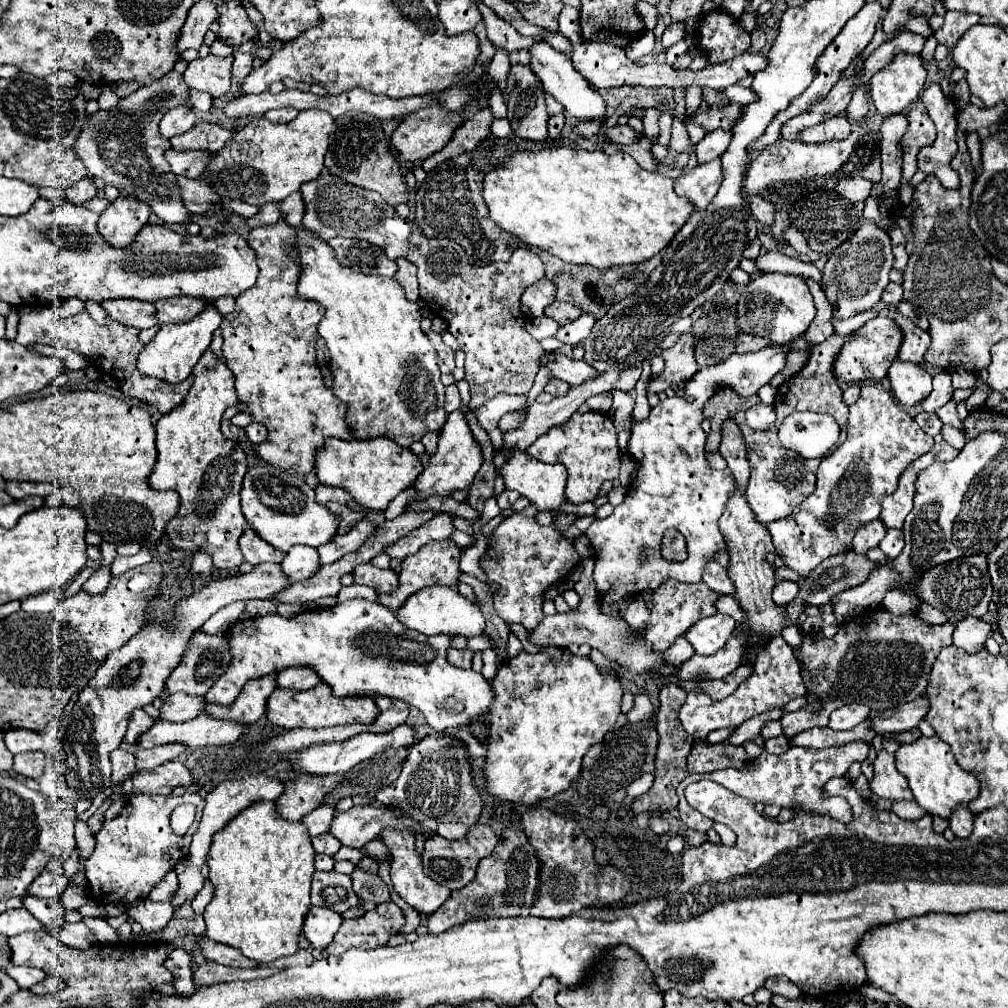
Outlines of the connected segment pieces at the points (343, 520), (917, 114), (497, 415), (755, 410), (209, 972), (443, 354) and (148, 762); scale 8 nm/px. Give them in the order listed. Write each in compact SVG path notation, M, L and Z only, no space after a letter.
M330 502L330 504L326 504L326 508L328 508L328 510L332 510L334 514L338 514L338 516L340 516L340 528L338 528L338 532L340 532L340 534L348 532L348 530L350 530L356 522L360 522L362 518L366 518L366 512L356 512L356 510L350 510L348 506L338 504L338 502Z
M916 100L914 104L910 104L908 110L908 130L902 138L902 150L904 150L904 174L902 174L902 184L908 182L914 172L916 172L916 154L920 152L920 148L930 146L936 140L936 128L934 122L930 120L924 104L920 100Z
M502 394L496 396L492 400L488 400L484 406L472 410L478 418L478 422L482 424L482 428L488 432L492 446L498 448L502 446L502 432L498 428L498 422L504 414L514 412L514 410L524 410L526 408L526 394L520 396L512 396L512 394Z
M756 404L750 410L746 410L746 424L754 430L768 430L776 420L774 408L766 406L766 404Z
M204 962L194 972L194 982L198 986L210 986L210 984L218 984L218 982L268 978L276 972L280 972L280 968L276 968L276 966L258 966L254 970L248 970L248 968L230 968L230 966L222 966L222 964L216 964L216 962Z
M428 330L426 336L430 338L430 342L434 344L434 348L438 352L438 368L440 368L440 372L452 372L454 370L454 350L442 342L440 334Z
M166 744L166 746L158 746L158 748L150 748L150 750L138 748L134 754L136 756L136 770L150 770L160 764L172 762L184 750L186 748L182 744Z

